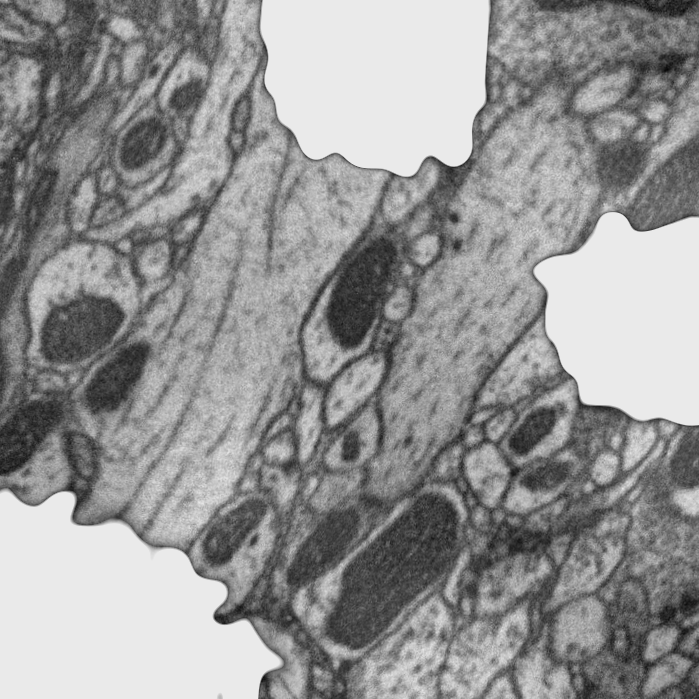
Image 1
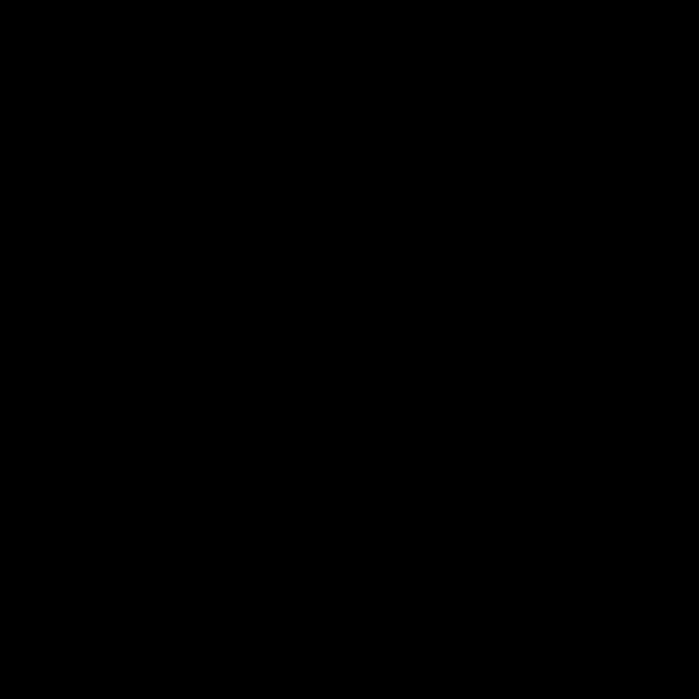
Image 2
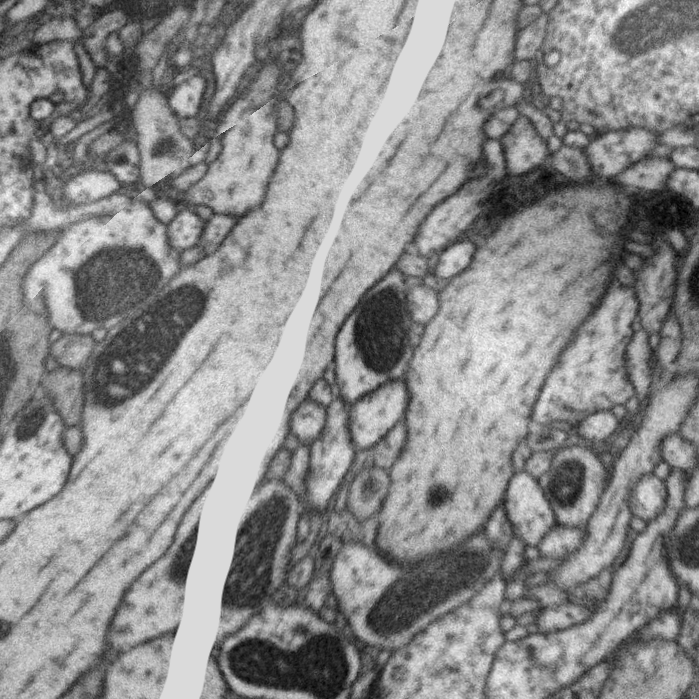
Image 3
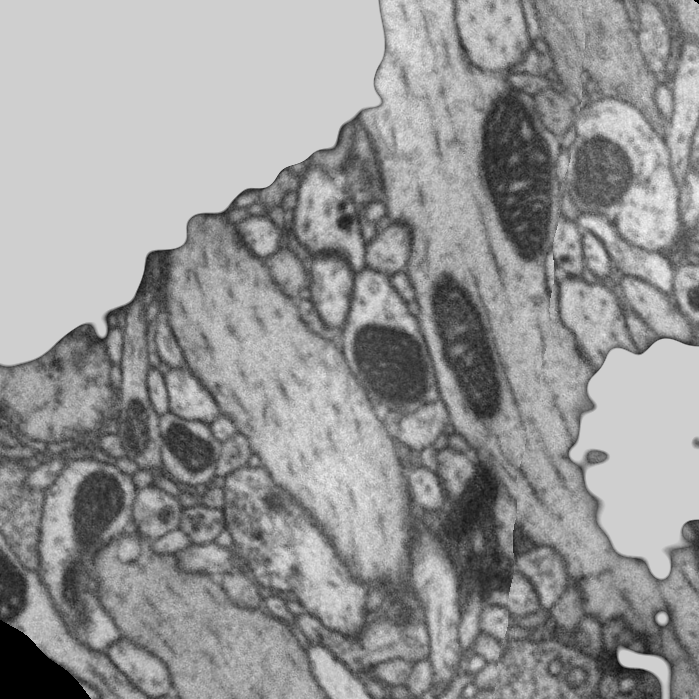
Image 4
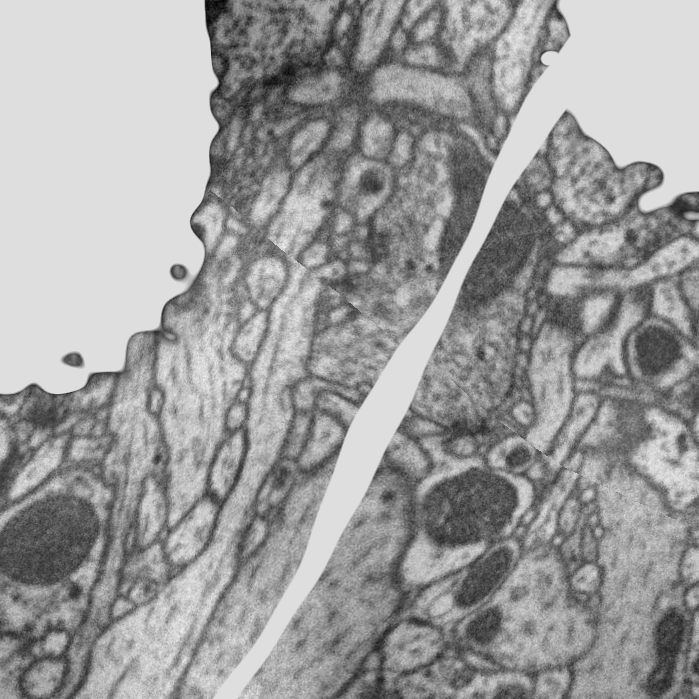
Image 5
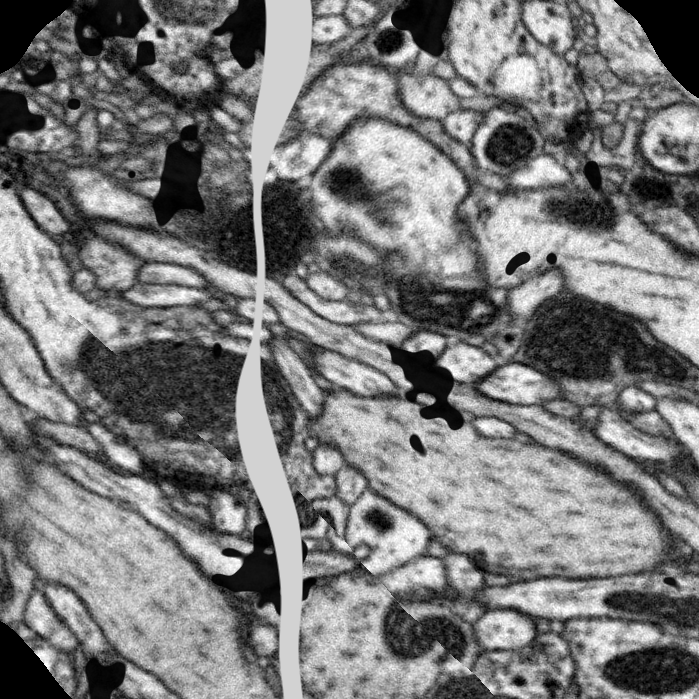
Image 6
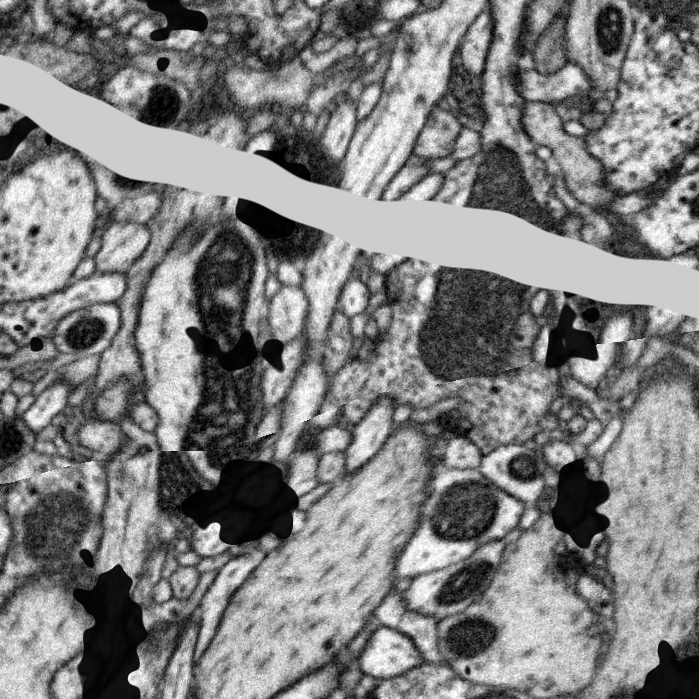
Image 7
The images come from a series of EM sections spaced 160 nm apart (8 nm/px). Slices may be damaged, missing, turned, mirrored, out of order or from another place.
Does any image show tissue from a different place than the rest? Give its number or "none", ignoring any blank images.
none

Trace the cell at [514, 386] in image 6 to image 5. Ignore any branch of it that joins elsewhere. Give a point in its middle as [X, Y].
[183, 545]

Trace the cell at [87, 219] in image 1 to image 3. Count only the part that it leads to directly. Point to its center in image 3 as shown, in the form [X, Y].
[88, 188]

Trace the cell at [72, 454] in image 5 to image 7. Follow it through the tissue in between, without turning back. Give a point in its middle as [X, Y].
[101, 438]

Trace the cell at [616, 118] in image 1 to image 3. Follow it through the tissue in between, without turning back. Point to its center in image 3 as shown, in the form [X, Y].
[650, 175]

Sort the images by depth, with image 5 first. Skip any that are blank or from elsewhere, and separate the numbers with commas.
5, 7, 6, 4, 3, 1

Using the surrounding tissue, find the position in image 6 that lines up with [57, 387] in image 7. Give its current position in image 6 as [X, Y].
[565, 184]

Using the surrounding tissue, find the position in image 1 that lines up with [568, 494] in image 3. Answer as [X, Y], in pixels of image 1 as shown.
[515, 457]

